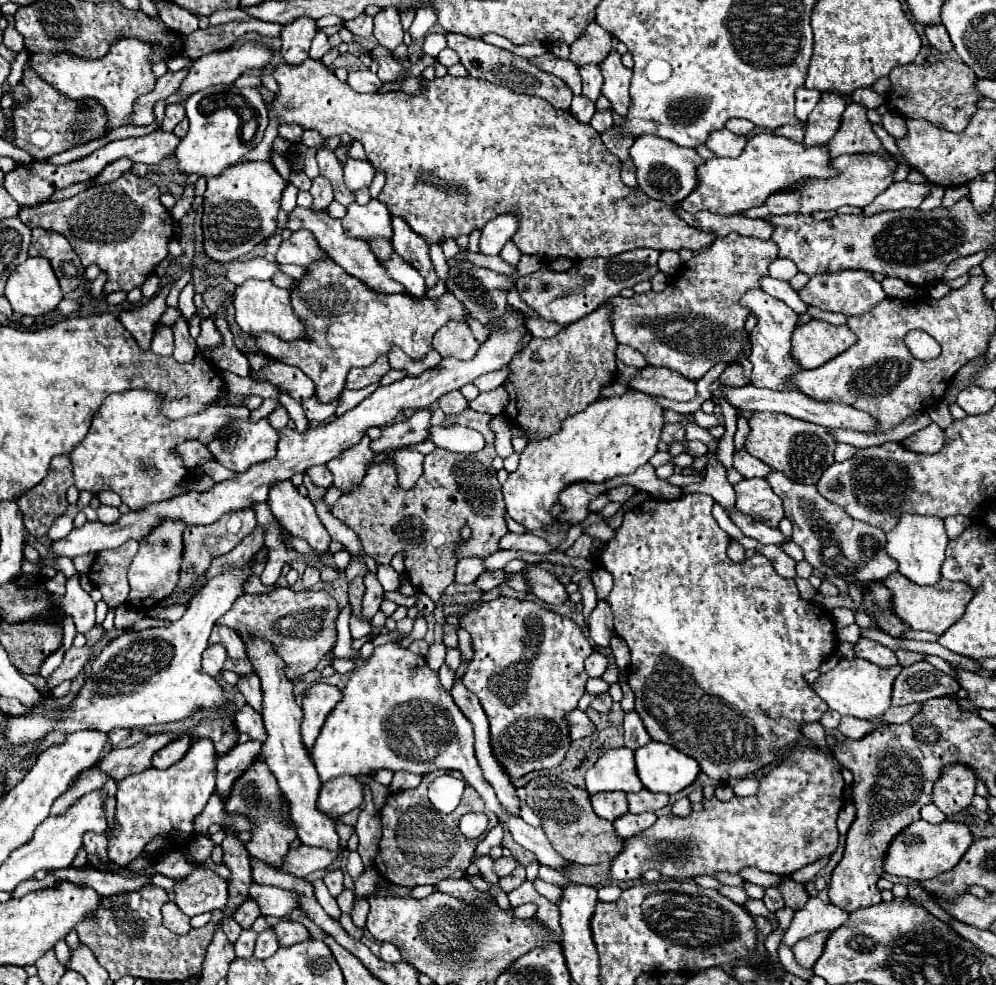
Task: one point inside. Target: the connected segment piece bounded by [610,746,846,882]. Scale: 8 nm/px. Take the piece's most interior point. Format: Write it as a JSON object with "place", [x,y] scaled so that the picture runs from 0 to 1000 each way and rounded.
{"place":[794,835]}

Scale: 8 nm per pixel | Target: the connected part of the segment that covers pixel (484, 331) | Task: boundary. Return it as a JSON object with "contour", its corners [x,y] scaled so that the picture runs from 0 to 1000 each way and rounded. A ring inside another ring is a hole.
{"contour":[[[470,323],[470,329],[478,345],[481,347],[481,349],[484,349],[491,340],[491,335],[489,332],[485,331],[481,326],[474,323]]]}

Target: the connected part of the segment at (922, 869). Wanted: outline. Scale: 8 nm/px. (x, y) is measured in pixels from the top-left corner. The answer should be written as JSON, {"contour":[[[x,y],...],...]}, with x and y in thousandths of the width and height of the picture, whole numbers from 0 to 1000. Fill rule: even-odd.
{"contour":[[[920,832],[914,839],[910,839],[904,847],[898,849],[898,853],[892,857],[890,869],[888,869],[888,885],[916,891],[920,895],[928,891],[938,891],[946,885],[956,883],[972,859],[976,857],[976,845],[970,837],[966,835],[944,835],[944,837],[934,837],[928,832]]]}

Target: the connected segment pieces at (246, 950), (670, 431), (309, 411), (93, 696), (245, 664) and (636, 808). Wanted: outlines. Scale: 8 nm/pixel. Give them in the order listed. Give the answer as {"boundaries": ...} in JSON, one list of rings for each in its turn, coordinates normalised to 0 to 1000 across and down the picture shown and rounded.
{"boundaries":[[[[243,944],[241,952],[235,956],[237,971],[239,973],[253,973],[255,971],[255,956],[257,956],[257,946],[255,944]]],[[[667,430],[667,432],[665,432],[663,447],[669,449],[669,451],[685,449],[685,432],[683,432],[683,430]]],[[[317,402],[311,404],[311,406],[305,406],[305,410],[303,410],[303,414],[307,418],[307,424],[311,428],[327,428],[327,426],[331,426],[337,420],[339,412],[341,412],[341,402],[335,404],[333,408],[329,408],[329,410],[321,408]]],[[[251,575],[245,579],[225,581],[213,587],[203,601],[189,613],[187,623],[169,638],[149,638],[141,642],[122,642],[102,658],[92,672],[92,682],[78,707],[60,723],[32,723],[8,727],[6,751],[12,757],[40,751],[52,741],[76,743],[82,739],[145,739],[191,729],[199,721],[221,723],[229,717],[227,701],[201,680],[201,664],[209,656],[215,631],[231,619],[235,609],[245,603],[245,591],[251,587]]],[[[227,670],[224,681],[235,681],[241,685],[255,684],[254,675],[250,670]]],[[[643,802],[639,806],[631,806],[631,816],[633,816],[633,824],[635,826],[643,826],[643,824],[659,824],[663,820],[667,820],[671,816],[671,806],[659,806],[653,802]]]]}

